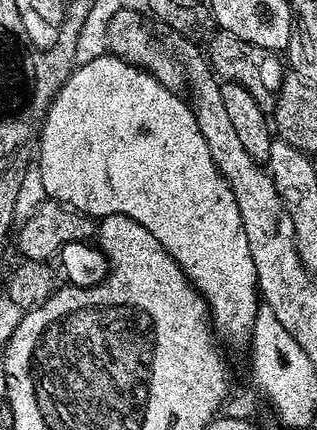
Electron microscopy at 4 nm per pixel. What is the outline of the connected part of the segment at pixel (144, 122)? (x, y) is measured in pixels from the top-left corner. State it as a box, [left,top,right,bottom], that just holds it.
[38,54,262,341]

